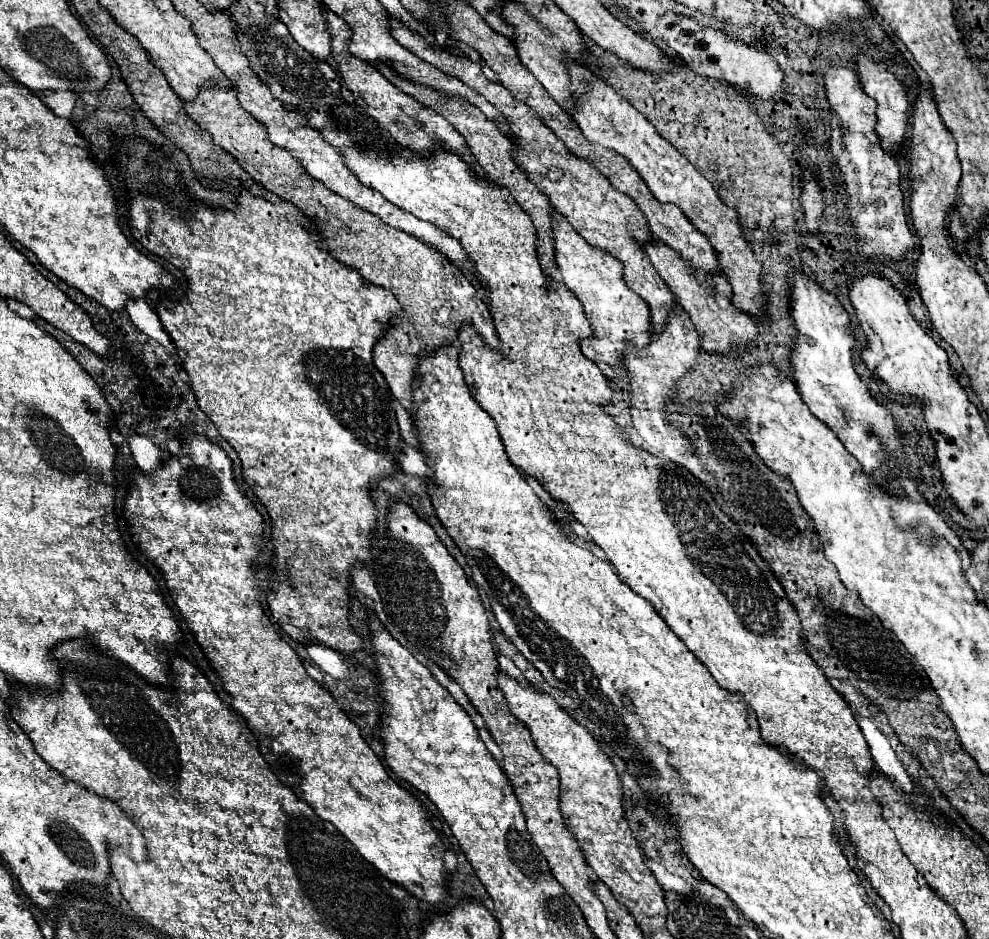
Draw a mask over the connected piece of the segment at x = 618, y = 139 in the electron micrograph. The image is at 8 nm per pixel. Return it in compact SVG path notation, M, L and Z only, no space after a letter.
M565 58L565 66L571 76L571 92L577 98L577 102L571 108L567 108L567 114L577 122L583 136L593 144L609 148L627 158L659 202L673 202L681 208L689 222L709 238L713 250L717 252L717 260L729 284L733 286L731 298L735 306L747 314L751 312L753 316L761 318L765 306L765 296L761 296L763 288L759 278L761 264L757 262L755 254L749 250L743 238L737 212L725 206L713 190L711 182L703 178L697 172L697 168L687 158L683 158L671 144L667 144L655 132L653 124L649 124L649 120L645 120L645 116L637 112L625 98L621 98L609 84L599 80L591 70L587 70L583 64L571 58Z

